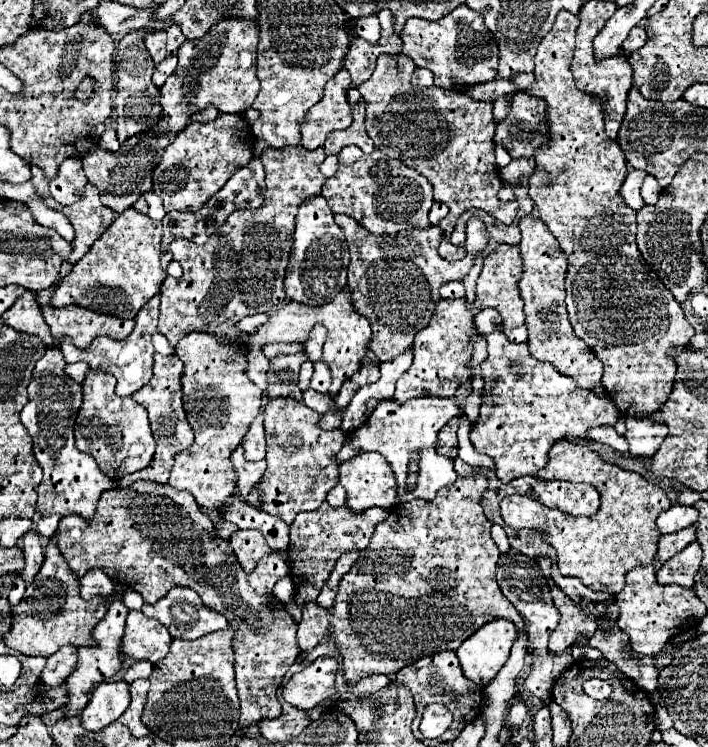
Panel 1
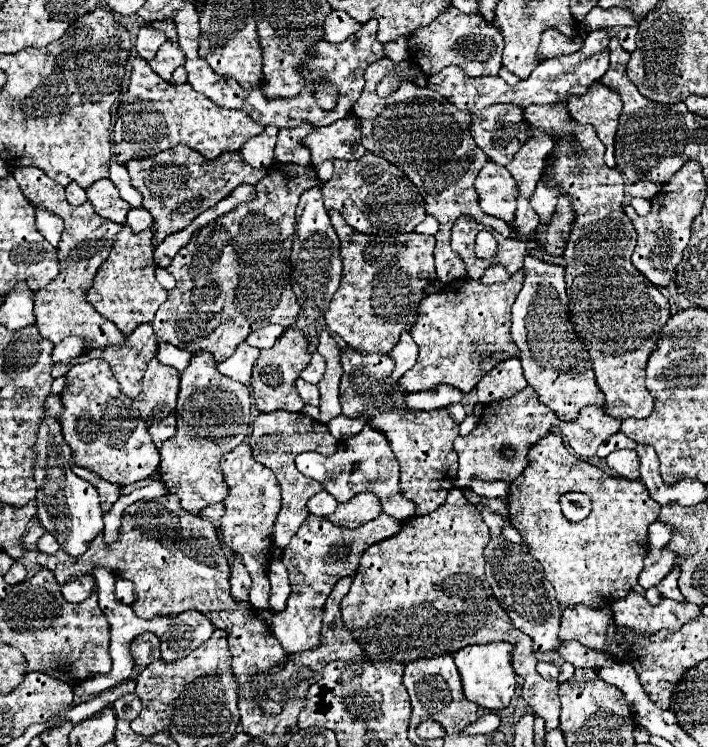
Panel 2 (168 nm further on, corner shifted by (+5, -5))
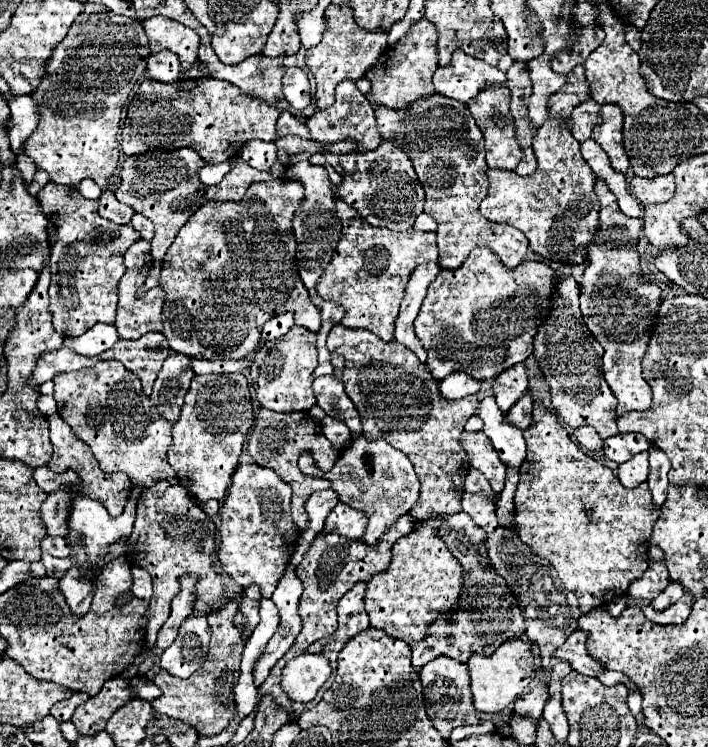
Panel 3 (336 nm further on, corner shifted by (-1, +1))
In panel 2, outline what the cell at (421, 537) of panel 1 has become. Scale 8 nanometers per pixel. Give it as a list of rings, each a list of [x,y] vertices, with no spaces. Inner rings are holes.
[[[450,488],[446,502],[426,514],[412,516],[400,524],[400,532],[380,544],[370,546],[362,558],[350,592],[340,602],[340,612],[344,626],[350,630],[354,640],[362,646],[364,656],[370,662],[398,662],[408,664],[420,658],[432,658],[438,654],[454,654],[468,644],[486,644],[506,640],[514,644],[512,666],[516,674],[524,678],[522,696],[532,706],[536,716],[546,720],[546,730],[556,730],[560,726],[560,700],[558,682],[544,680],[536,672],[536,654],[532,650],[532,640],[514,628],[510,616],[500,608],[492,594],[490,584],[484,578],[484,548],[490,540],[488,526],[482,520],[478,508],[474,508],[460,492],[460,488]]]

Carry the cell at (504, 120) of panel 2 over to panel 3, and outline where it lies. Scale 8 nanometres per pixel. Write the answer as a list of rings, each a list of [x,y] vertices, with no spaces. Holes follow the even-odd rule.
[[[490,84],[488,88],[480,90],[476,94],[476,98],[468,100],[466,106],[472,114],[472,118],[476,120],[476,126],[482,130],[484,134],[484,142],[486,142],[486,164],[488,168],[498,168],[498,170],[516,170],[522,150],[514,138],[514,126],[512,126],[512,116],[508,112],[508,102],[510,102],[510,94],[506,86],[500,84]]]

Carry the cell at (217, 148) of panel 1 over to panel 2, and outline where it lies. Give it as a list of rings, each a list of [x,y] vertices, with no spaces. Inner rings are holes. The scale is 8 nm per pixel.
[[[178,144],[176,148],[164,150],[150,158],[130,160],[126,168],[132,176],[132,184],[136,184],[136,188],[144,194],[142,206],[148,208],[156,220],[154,246],[168,234],[186,228],[198,214],[228,196],[238,184],[256,184],[266,174],[264,170],[256,170],[244,162],[240,152],[222,152],[218,158],[208,160],[200,156],[200,152],[194,152],[188,144]]]

